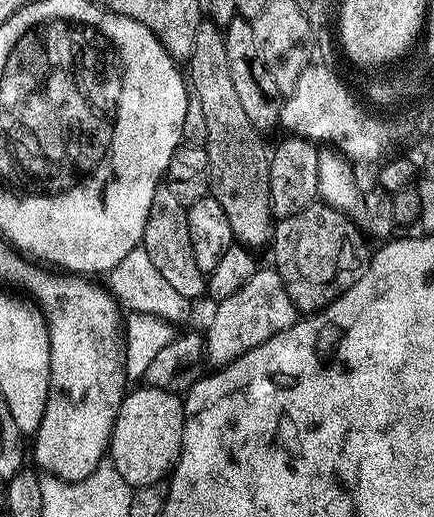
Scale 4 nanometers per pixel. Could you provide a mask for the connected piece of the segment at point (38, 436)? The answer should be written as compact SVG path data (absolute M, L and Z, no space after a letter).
M46 269L38 270L42 271L28 272L26 281L38 294L38 301L50 326L50 384L40 429L32 436L35 459L33 462L45 474L53 475L55 479L64 483L75 483L84 481L84 477L91 475L107 458L110 434L114 431L114 422L120 413L122 400L128 394L120 315L118 319L120 307L109 290L101 291L85 278L63 277Z

